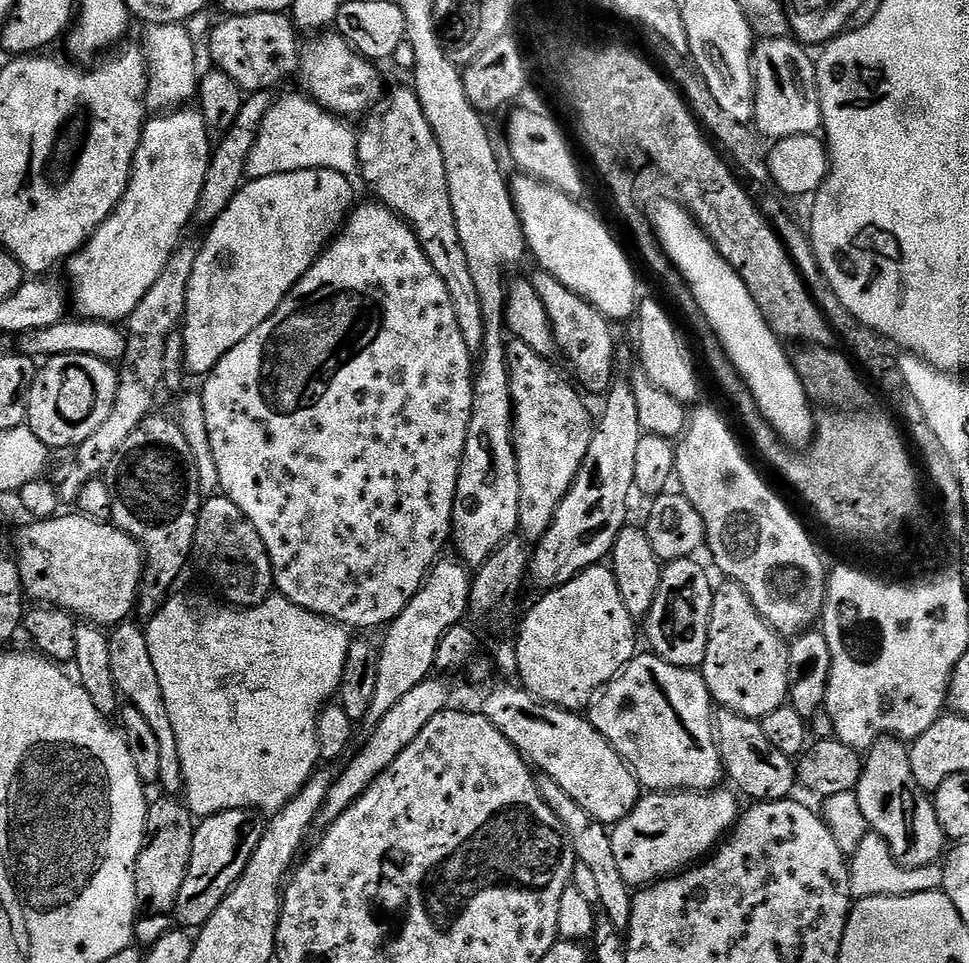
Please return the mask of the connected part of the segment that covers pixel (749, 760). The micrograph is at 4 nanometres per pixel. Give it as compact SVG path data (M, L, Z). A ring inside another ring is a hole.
M720 710L715 713L714 727L720 760L724 764L724 775L729 781L732 779L731 787L741 797L749 796L749 801L752 802L787 800L795 793L792 791L797 791L798 768L793 757L770 746L766 734L762 734L762 726L758 720Z

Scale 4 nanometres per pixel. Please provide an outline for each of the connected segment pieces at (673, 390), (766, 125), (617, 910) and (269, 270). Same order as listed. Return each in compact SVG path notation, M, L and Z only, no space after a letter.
M641 299L638 315L635 317L636 340L640 343L640 362L644 366L643 375L658 390L670 394L682 406L695 405L700 396L700 376L696 373L696 364L680 337L674 321L668 317L669 309L656 300Z
M792 38L760 40L752 49L752 81L756 91L754 128L765 141L810 136L821 131L824 119L816 85L817 61L811 60L808 52L805 45Z
M540 774L535 777L535 782L546 806L550 810L554 810L554 814L562 822L568 841L572 843L577 861L582 866L589 868L590 874L598 882L599 911L606 918L610 918L610 922L614 922L614 926L618 926L622 930L628 929L633 893L630 891L630 885L622 878L622 870L618 870L618 861L614 858L611 831L605 824L598 822L590 814L586 814L586 810L582 810L582 806L578 806L578 802L574 802L574 798L570 798L570 794L566 794L566 790L562 790L562 786L558 786L558 782L554 782L554 778Z
M325 168L279 172L266 178L249 179L230 206L207 229L204 245L199 245L194 274L186 290L182 321L184 360L192 372L207 374L246 334L258 330L290 294L290 290L310 270L312 263L328 247L333 234L344 227L358 197L345 173Z

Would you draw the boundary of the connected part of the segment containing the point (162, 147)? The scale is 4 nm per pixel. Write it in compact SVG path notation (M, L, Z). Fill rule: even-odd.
M184 106L167 114L156 114L147 121L140 135L138 150L134 154L132 176L128 179L126 194L118 206L98 226L98 230L66 261L70 304L76 307L75 315L86 320L124 322L128 315L146 298L146 290L158 282L158 274L168 264L172 253L182 243L180 235L184 227L193 223L196 209L200 207L202 182L206 182L206 170L212 160L213 141L202 114L195 107Z

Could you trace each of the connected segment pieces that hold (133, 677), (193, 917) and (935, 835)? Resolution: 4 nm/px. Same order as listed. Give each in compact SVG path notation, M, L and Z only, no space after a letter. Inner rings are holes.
M125 622L115 625L108 632L110 642L110 671L114 674L114 686L121 697L130 702L146 718L150 730L158 737L160 764L159 787L164 787L168 794L180 794L185 791L182 762L179 761L178 741L174 736L174 728L166 712L166 703L162 694L161 683L154 670L153 659L150 658L150 646L144 637L144 628L139 623Z
M235 808L205 816L196 824L194 846L190 850L190 866L186 870L186 882L178 890L178 902L174 920L181 929L198 930L208 921L210 914L226 898L246 870L246 862L254 854L266 827L259 811L251 808Z
M877 740L863 757L864 772L855 794L862 814L866 814L869 829L887 842L898 863L903 868L921 868L937 863L945 855L946 837L929 793L914 782L908 750L909 745L903 740Z

